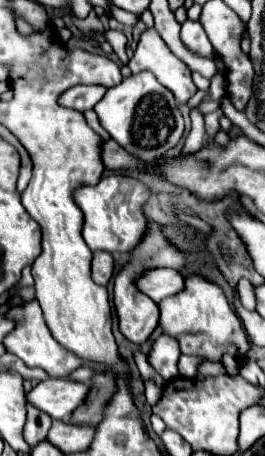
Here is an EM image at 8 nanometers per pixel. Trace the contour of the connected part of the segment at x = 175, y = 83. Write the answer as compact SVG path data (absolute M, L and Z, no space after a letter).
M145 30L137 44L137 50L129 62L133 74L149 70L167 90L175 94L177 102L187 102L197 86L191 80L191 70L183 64L163 42L163 38L153 30Z

